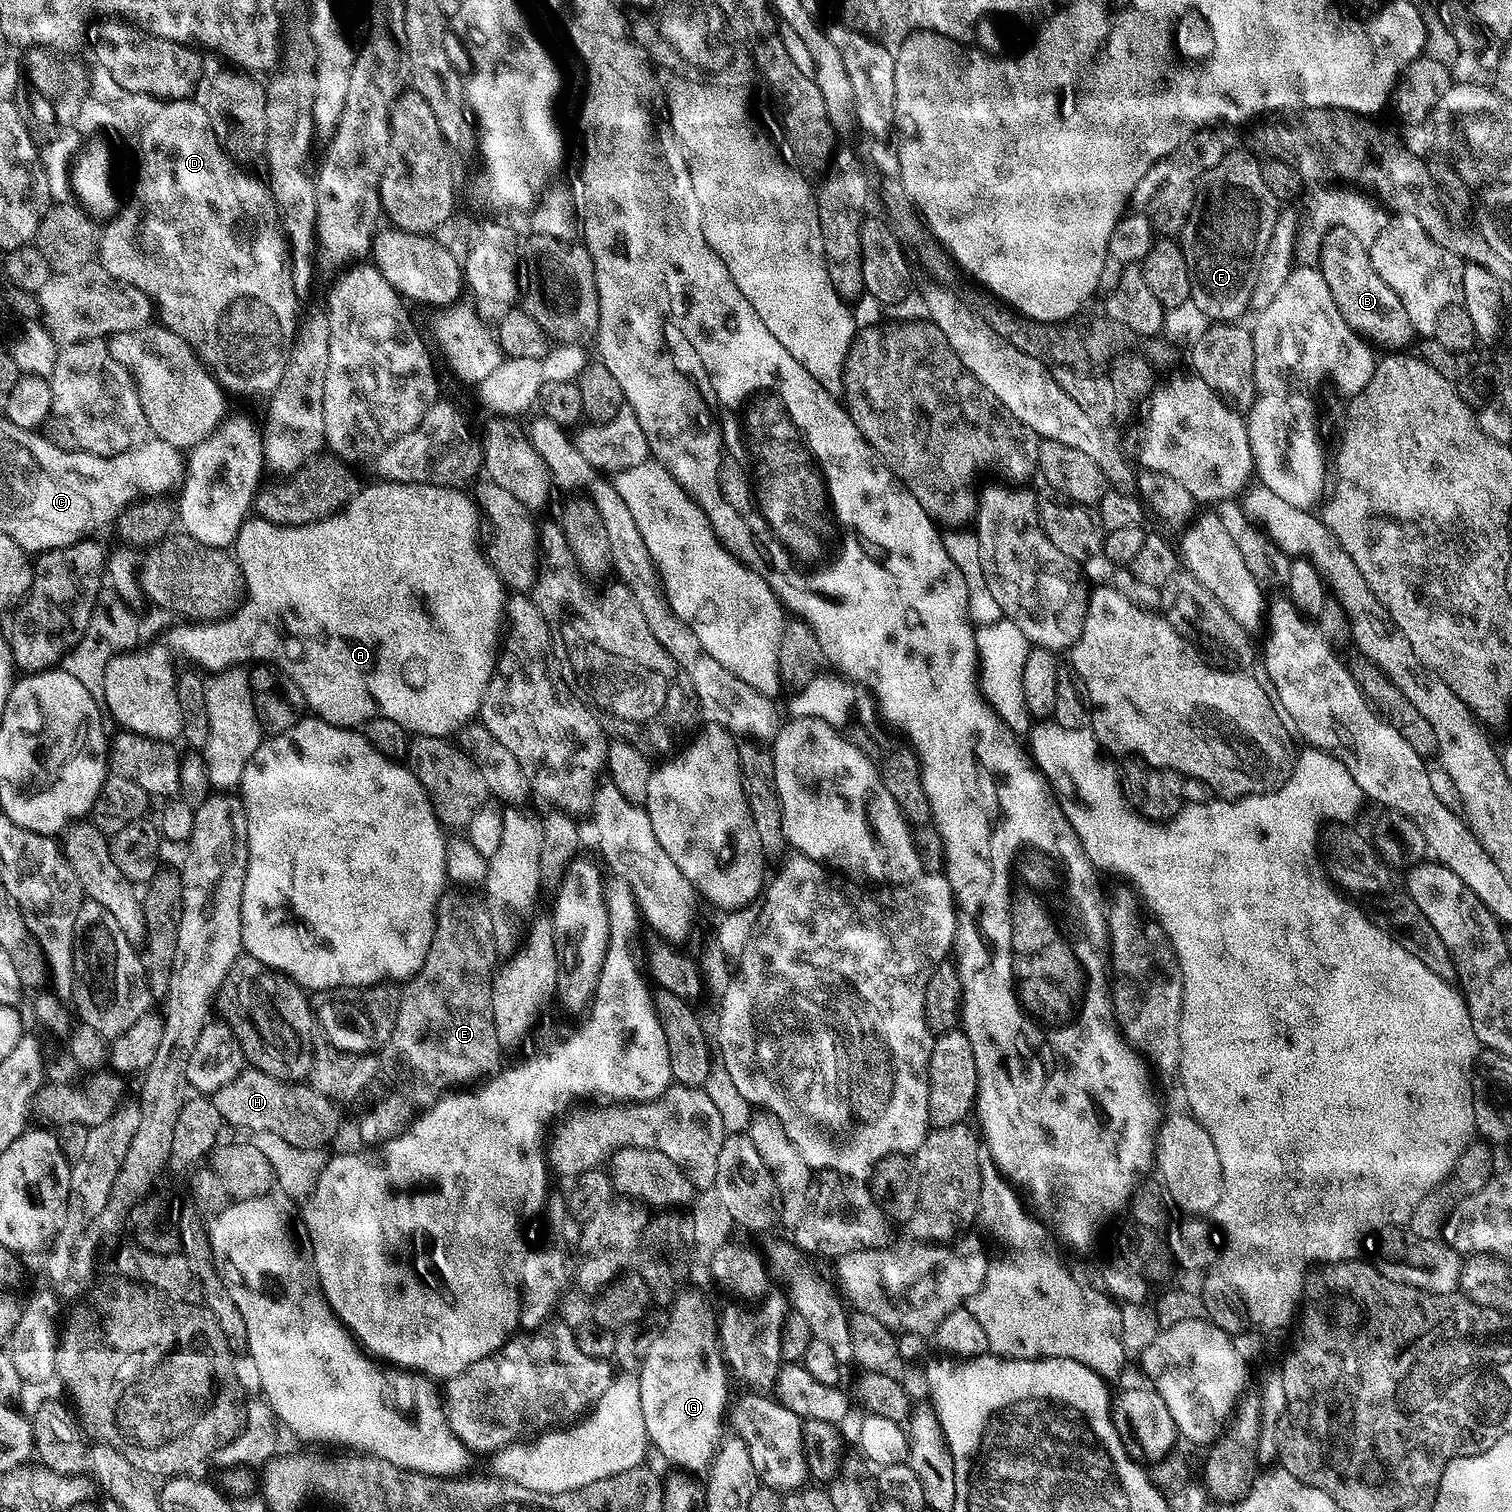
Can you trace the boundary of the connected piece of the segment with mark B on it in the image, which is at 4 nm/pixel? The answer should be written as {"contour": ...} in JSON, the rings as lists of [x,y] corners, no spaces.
{"contour":[[[1334,227],[1323,237],[1318,253],[1318,269],[1321,278],[1329,286],[1342,318],[1357,335],[1373,345],[1381,344],[1388,348],[1384,350],[1407,349],[1404,347],[1412,340],[1413,317],[1408,315],[1394,290],[1390,290],[1390,286],[1386,286],[1386,282],[1378,278],[1378,272],[1370,262],[1366,244],[1351,227]]]}

